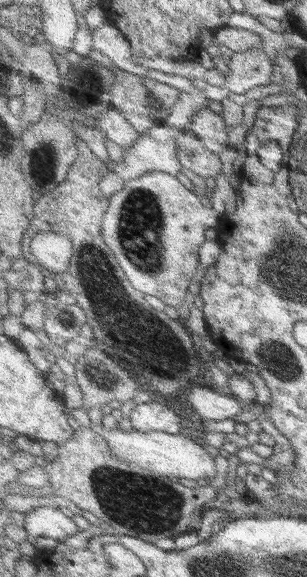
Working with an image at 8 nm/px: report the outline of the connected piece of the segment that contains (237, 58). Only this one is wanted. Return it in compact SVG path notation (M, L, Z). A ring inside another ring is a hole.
M264 48L235 52L231 57L230 71L225 74L223 87L232 93L246 95L247 91L269 85L273 77L273 61Z

